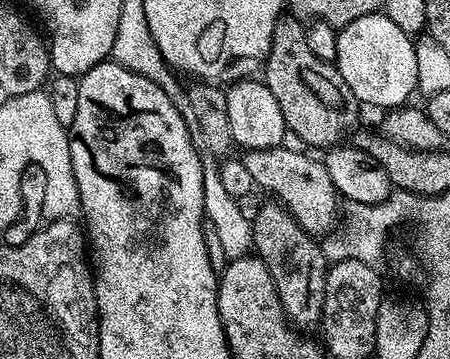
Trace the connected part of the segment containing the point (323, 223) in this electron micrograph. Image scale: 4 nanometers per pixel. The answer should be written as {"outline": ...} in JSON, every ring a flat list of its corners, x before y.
{"outline":[[286,147,243,151,240,159,244,166,248,166,248,174,252,174,255,185,271,192,274,195,271,197,283,208,287,208,311,238,325,238,335,231,340,223,340,197,336,186,332,186,332,178,328,178,328,170,321,159,313,160,302,152,293,152]]}

